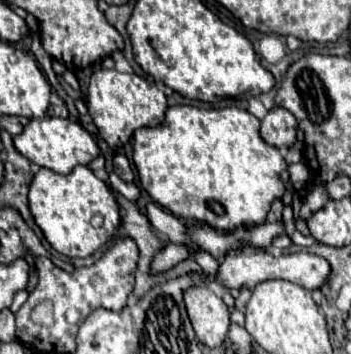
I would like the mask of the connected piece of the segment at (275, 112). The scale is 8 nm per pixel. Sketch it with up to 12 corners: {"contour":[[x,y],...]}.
{"contour":[[285,108],[261,120],[261,136],[271,146],[293,146],[297,120]]}

